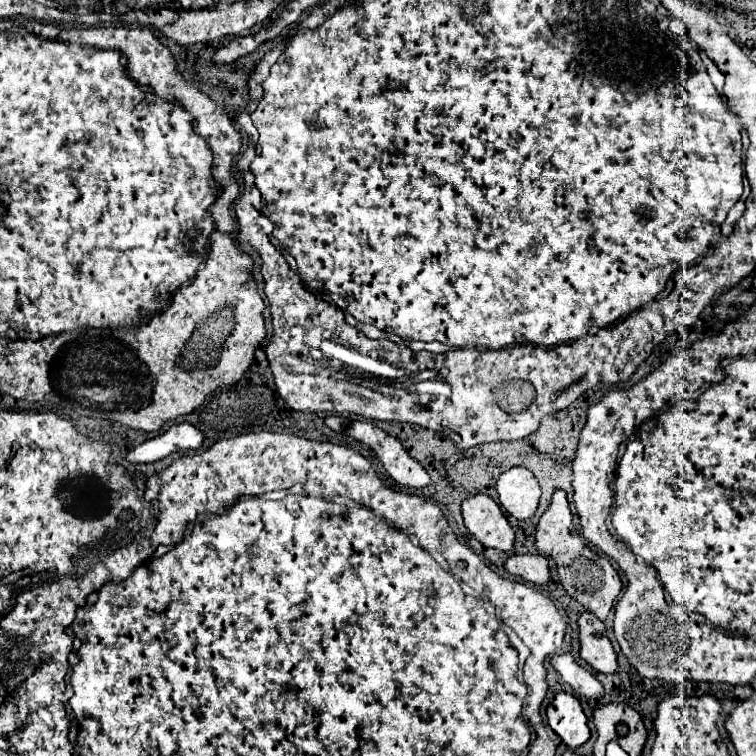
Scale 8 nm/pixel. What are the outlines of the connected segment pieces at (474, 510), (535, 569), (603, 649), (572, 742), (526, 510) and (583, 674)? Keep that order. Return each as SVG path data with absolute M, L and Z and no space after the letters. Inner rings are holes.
M474 495L462 503L462 517L468 531L484 545L510 553L514 547L514 529L502 509L488 495Z
M510 555L504 567L508 573L518 575L534 585L548 585L550 581L548 559L542 555Z
M582 613L578 619L580 625L580 657L596 671L596 673L616 673L618 663L614 655L614 647L606 637L606 627L596 615Z
M560 693L546 709L548 725L552 731L570 747L576 749L590 739L590 729L586 725L586 715L582 705L570 693Z
M512 467L496 483L500 505L516 519L534 517L540 503L540 485L526 467Z
M562 653L552 657L552 667L560 673L560 677L584 699L600 699L604 695L604 687L598 683L594 673L580 667L570 653Z

